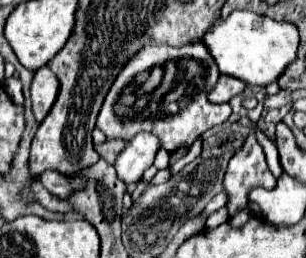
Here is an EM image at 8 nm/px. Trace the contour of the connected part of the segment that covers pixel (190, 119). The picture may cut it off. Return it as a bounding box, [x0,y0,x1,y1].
[97,43,231,153]

